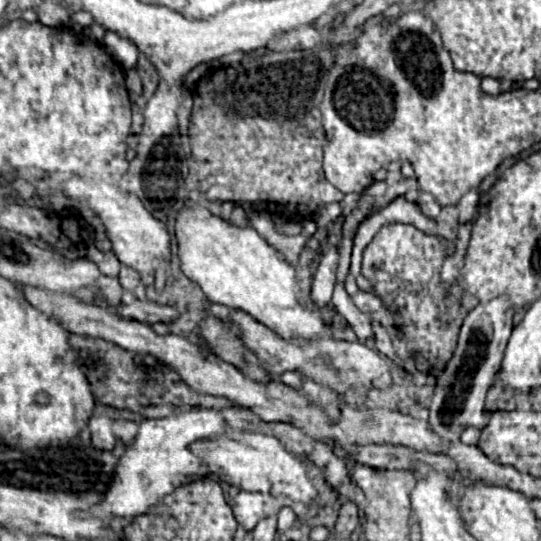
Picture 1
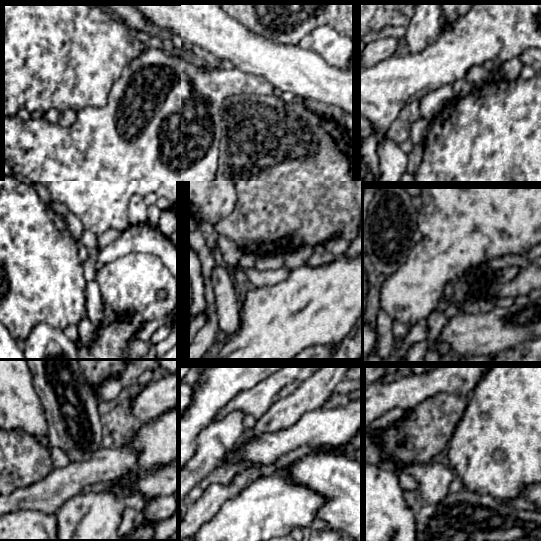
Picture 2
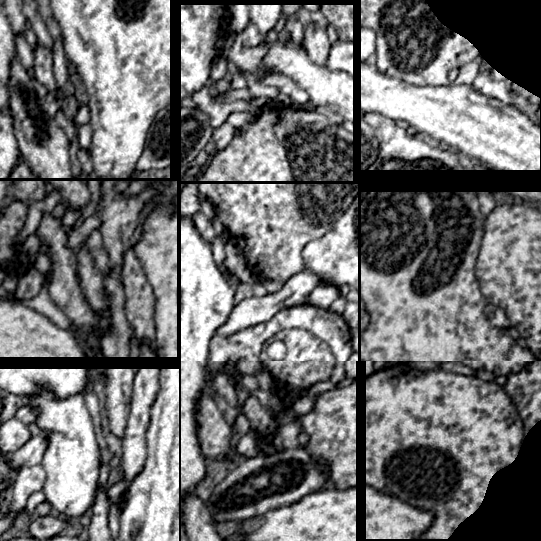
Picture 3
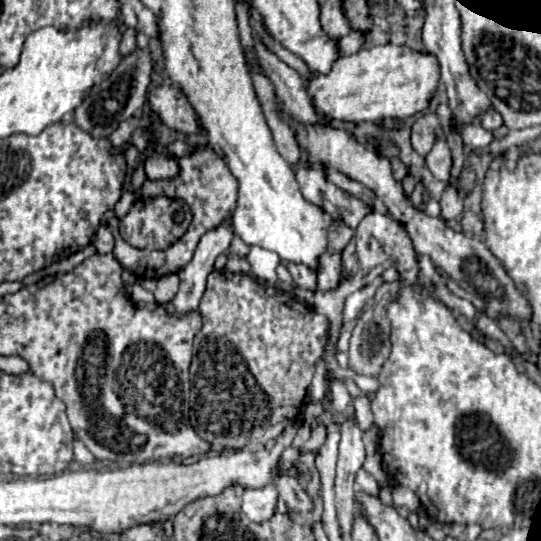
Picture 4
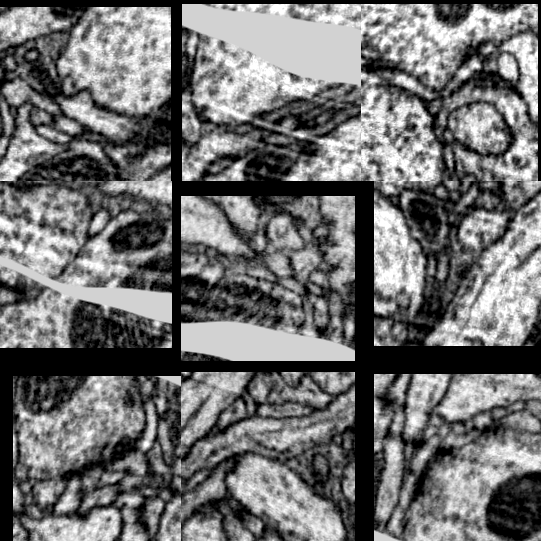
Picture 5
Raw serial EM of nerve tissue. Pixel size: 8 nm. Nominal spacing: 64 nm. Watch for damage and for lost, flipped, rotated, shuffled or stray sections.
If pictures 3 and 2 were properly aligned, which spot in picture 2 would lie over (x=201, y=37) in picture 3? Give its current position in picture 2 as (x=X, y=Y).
(x=447, y=142)

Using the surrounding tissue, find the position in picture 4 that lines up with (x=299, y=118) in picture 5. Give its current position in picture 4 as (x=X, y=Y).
(x=496, y=330)

